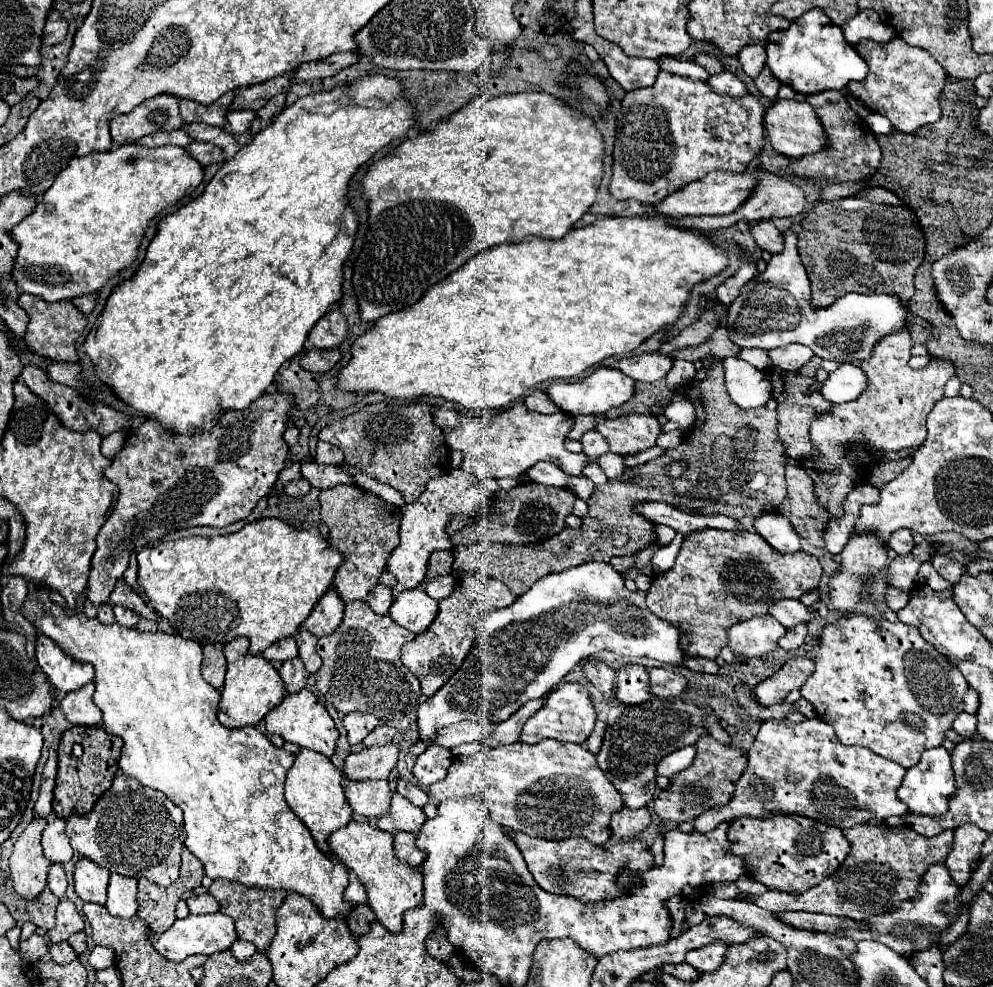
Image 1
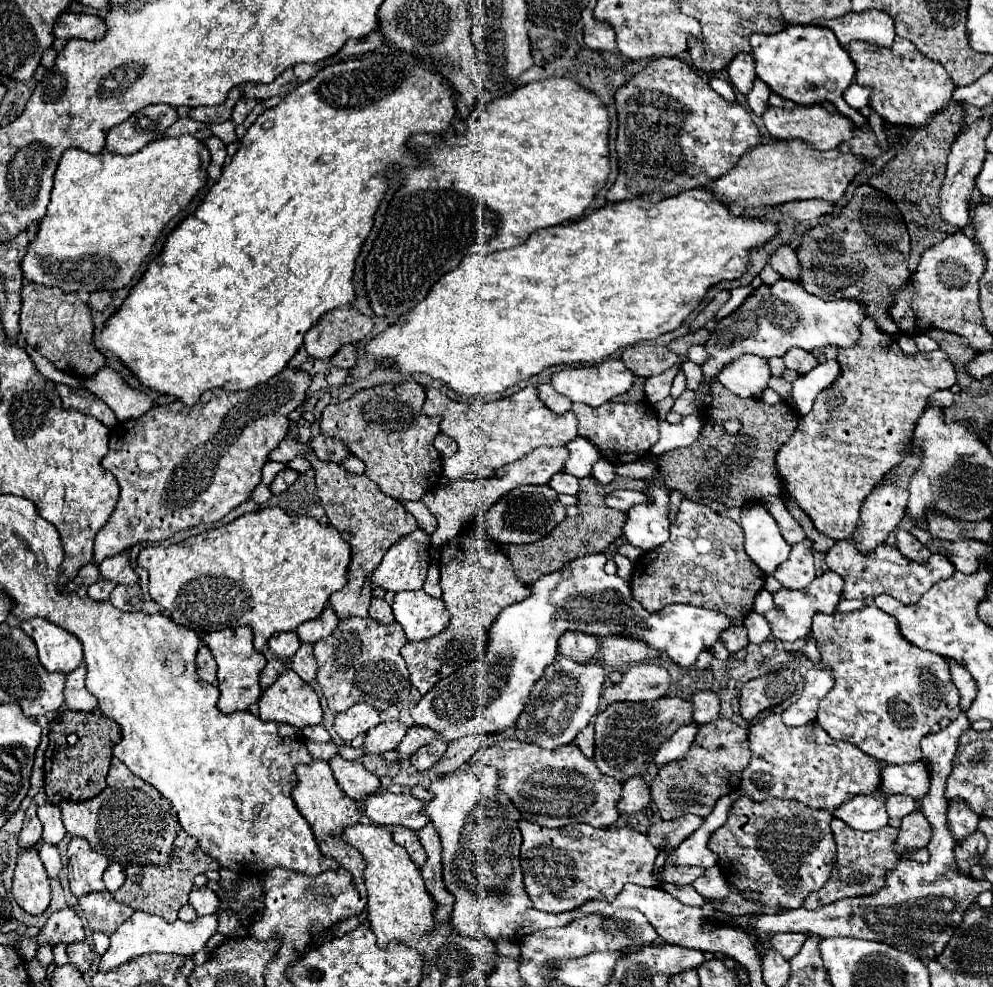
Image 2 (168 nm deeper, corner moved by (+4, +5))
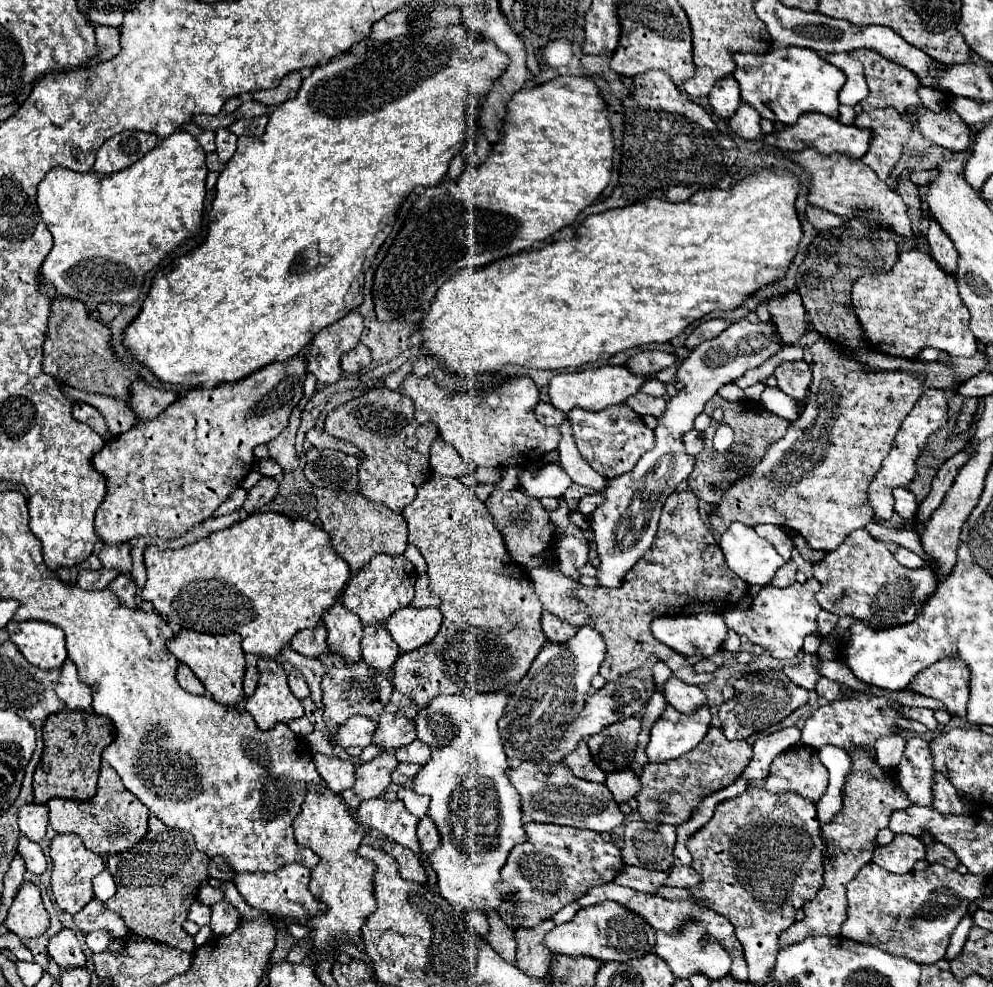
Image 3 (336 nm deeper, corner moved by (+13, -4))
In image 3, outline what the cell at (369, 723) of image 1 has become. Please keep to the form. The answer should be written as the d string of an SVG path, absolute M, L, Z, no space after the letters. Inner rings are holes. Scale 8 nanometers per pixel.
M351 717L347 719L347 723L337 727L337 733L333 737L335 745L341 745L343 749L359 745L359 747L367 747L371 743L371 735L375 731L377 723L371 721L369 717Z

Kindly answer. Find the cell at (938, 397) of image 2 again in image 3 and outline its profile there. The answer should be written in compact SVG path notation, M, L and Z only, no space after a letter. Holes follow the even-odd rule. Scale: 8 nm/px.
M929 389L927 393L923 393L923 399L919 399L919 403L915 403L913 411L903 419L895 439L893 439L893 447L889 451L889 455L883 459L881 463L881 469L875 473L875 479L869 483L869 489L867 489L867 499L869 499L869 505L873 509L873 519L877 523L889 523L895 509L895 499L893 499L893 489L895 487L907 487L909 481L915 477L917 473L917 457L921 453L921 449L925 447L927 443L927 437L931 433L935 433L937 429L941 429L943 425L947 423L947 397L943 391L939 389Z

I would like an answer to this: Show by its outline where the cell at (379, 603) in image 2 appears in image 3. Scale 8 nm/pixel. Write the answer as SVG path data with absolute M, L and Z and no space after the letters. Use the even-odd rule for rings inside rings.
M383 625L363 627L363 639L361 639L363 661L367 661L377 671L391 675L397 655L399 655L399 649Z

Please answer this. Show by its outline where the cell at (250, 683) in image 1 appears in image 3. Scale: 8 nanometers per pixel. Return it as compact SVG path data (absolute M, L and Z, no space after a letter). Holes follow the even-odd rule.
M183 629L177 637L173 637L167 643L169 651L185 665L191 667L191 671L197 675L197 679L205 685L207 693L225 707L237 707L243 701L243 675L245 675L245 659L241 649L241 639L237 633L229 635L209 635L209 633L197 633L191 629Z

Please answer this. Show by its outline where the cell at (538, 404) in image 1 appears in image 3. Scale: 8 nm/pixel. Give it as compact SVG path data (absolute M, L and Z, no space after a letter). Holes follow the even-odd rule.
M545 401L537 403L535 413L537 413L539 423L543 423L543 425L561 425L565 421L565 413L559 411L555 405L545 403Z

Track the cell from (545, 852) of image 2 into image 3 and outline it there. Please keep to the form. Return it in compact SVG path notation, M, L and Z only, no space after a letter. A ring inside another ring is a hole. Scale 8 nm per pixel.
M529 823L525 825L525 833L527 841L511 849L509 859L501 869L503 881L515 889L511 899L505 899L499 907L499 915L509 927L535 927L551 919L559 909L583 897L587 889L611 883L625 867L617 845L603 841L601 835L591 835L585 829Z

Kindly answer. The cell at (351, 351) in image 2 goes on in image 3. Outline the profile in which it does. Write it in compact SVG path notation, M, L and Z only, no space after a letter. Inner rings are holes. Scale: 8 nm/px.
M359 343L359 347L351 349L349 353L345 353L341 357L341 369L345 373L359 373L369 363L371 363L371 355L369 355L369 349L363 343Z

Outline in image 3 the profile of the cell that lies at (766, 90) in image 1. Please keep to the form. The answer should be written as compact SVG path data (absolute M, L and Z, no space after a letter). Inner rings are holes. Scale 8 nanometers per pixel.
M741 103L739 111L735 111L735 115L729 119L729 127L733 133L737 133L743 139L757 139L761 135L761 127L759 127L759 113L755 111L755 107Z

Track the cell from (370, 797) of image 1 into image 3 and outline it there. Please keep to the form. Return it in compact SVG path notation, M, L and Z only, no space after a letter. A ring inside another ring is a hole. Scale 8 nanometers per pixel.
M313 753L313 763L325 785L337 795L355 785L355 765L349 759L333 759L321 753Z

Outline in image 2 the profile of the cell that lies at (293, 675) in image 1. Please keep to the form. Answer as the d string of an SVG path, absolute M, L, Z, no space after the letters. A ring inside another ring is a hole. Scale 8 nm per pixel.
M270 658L270 660L266 662L266 666L264 666L264 670L260 672L260 686L262 686L262 690L268 688L268 686L278 678L280 670L284 670L284 668L288 668L288 662L286 662L286 660Z

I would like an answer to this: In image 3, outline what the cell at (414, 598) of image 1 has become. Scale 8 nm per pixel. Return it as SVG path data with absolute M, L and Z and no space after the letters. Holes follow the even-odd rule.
M403 607L387 619L385 627L401 653L413 651L437 635L441 627L441 611Z

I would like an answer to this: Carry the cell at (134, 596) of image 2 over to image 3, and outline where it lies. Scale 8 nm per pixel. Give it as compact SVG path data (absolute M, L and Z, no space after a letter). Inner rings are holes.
M119 575L115 581L109 583L109 589L115 593L115 597L119 599L119 603L123 607L129 607L129 609L135 609L137 603L135 603L135 583L131 581L129 575Z

